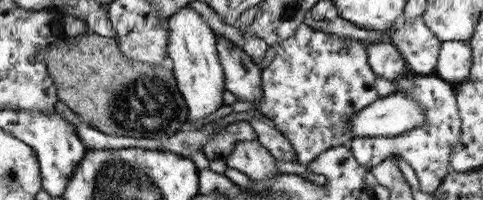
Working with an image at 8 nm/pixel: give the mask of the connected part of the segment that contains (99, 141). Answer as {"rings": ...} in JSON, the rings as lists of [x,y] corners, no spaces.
{"rings":[[[58,100],[55,104],[55,112],[59,113],[65,120],[71,122],[75,127],[75,133],[81,138],[81,142],[85,144],[85,148],[88,150],[123,148],[157,150],[163,147],[163,140],[107,135],[98,129],[92,128],[61,100]]]}

